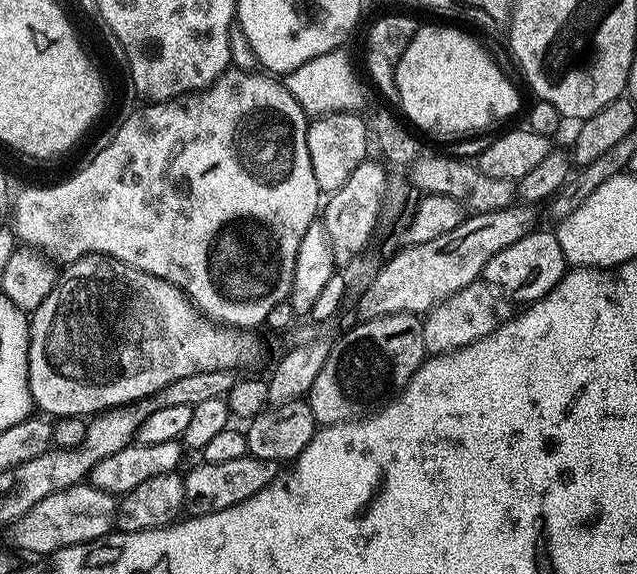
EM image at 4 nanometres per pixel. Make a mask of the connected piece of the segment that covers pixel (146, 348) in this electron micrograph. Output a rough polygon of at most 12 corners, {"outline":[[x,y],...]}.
{"outline":[[106,253],[32,310],[29,390],[96,415],[265,353]]}

